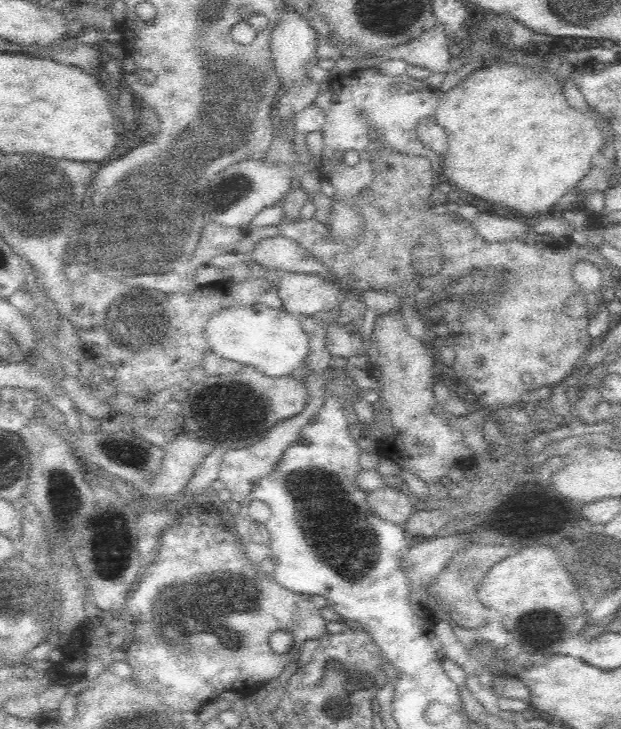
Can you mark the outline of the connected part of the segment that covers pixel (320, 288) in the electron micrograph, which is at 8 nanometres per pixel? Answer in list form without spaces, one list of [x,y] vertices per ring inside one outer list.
[[[282,272],[276,290],[284,302],[284,310],[294,316],[314,316],[320,310],[332,310],[344,296],[336,280],[300,272]]]

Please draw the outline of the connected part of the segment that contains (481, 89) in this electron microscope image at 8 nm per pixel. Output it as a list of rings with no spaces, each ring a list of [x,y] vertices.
[[[490,62],[488,66],[472,72],[454,90],[438,96],[434,116],[448,134],[450,148],[444,152],[442,166],[448,182],[460,186],[468,194],[514,208],[526,216],[534,216],[538,212],[552,214],[552,206],[590,174],[594,168],[594,164],[590,166],[592,156],[600,152],[604,144],[596,112],[574,110],[564,98],[562,86],[554,78],[548,78],[546,72],[534,72],[516,64],[498,66],[496,62]]]

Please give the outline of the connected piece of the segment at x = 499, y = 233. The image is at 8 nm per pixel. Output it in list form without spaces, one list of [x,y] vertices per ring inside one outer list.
[[[480,212],[470,224],[474,226],[474,232],[480,234],[486,242],[506,242],[514,238],[524,238],[526,232],[530,230],[516,220],[488,214],[488,212]]]

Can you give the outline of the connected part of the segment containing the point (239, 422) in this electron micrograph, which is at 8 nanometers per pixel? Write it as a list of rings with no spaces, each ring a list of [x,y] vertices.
[[[252,366],[240,368],[236,376],[214,376],[210,386],[196,384],[196,388],[204,388],[204,392],[190,394],[184,402],[184,432],[188,438],[212,448],[248,448],[260,442],[260,438],[266,438],[276,424],[300,414],[308,402],[308,390],[298,378],[270,378]]]

